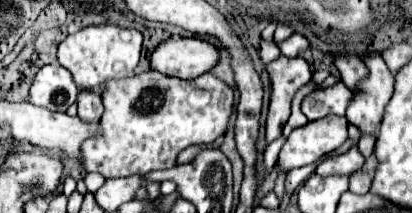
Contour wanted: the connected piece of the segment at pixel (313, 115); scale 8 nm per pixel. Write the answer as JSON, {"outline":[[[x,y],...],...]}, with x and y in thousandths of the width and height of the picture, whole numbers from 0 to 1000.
{"outline":[[[816,385],[801,413],[767,423],[767,432],[748,441],[733,469],[733,526],[743,535],[748,563],[772,563],[772,554],[786,554],[796,535],[835,545],[845,488],[854,479],[854,451],[859,441],[840,413],[840,394]]]}

